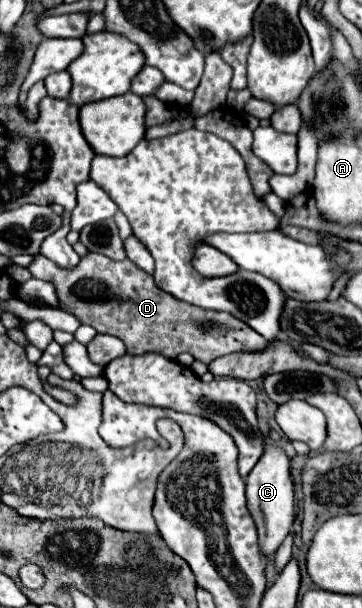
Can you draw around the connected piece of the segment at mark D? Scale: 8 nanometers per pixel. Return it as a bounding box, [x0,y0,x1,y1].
[29,252,269,362]

